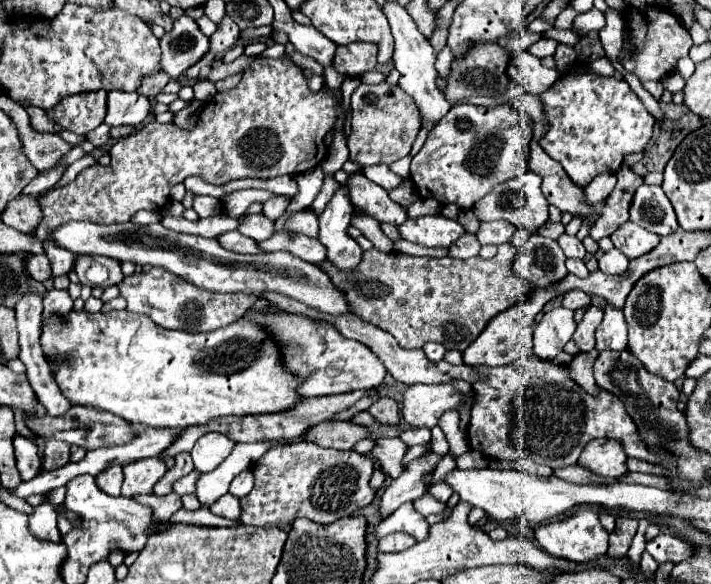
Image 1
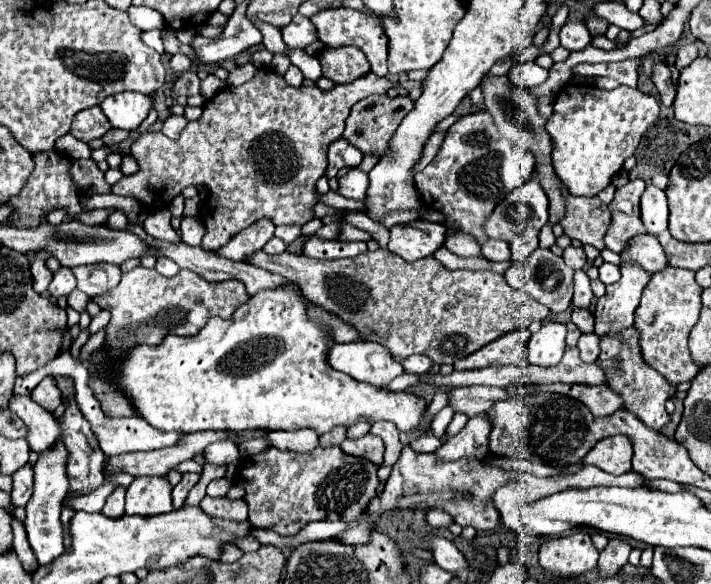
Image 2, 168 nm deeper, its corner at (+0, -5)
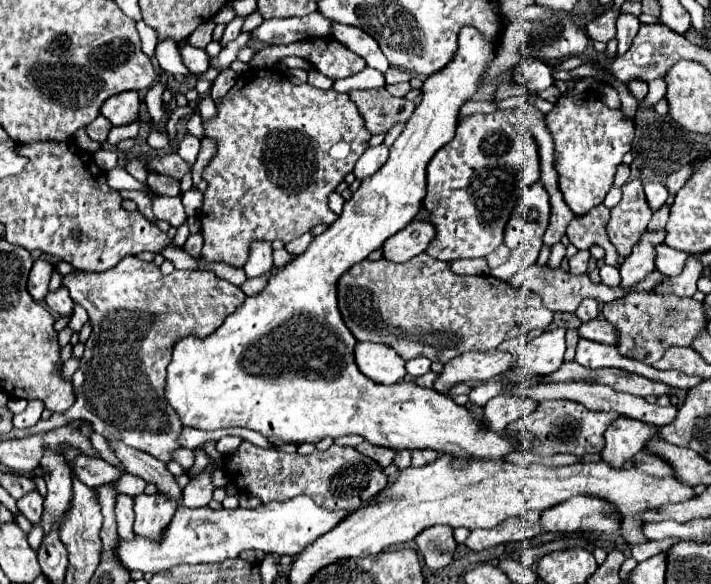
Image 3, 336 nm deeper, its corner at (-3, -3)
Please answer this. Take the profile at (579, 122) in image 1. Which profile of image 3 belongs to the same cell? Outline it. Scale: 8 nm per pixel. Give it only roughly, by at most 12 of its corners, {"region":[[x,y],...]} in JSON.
{"region":[[597,92],[545,116],[563,200],[599,206],[635,122]]}

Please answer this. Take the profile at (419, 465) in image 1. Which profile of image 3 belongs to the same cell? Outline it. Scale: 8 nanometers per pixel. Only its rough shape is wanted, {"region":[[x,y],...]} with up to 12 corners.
{"region":[[495,396],[485,404],[483,422],[501,432],[531,414],[531,398]]}

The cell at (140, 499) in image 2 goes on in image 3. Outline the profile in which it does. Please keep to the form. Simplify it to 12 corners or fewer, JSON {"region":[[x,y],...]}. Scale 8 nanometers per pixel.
{"region":[[163,494],[135,498],[135,534],[151,542],[177,504]]}

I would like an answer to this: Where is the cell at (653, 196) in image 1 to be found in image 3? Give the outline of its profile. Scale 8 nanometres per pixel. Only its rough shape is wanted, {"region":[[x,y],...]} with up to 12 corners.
{"region":[[647,182],[645,194],[653,210],[659,210],[669,196],[659,182]]}

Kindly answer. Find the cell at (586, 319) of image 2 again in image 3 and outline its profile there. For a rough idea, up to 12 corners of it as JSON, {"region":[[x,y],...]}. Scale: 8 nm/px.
{"region":[[603,318],[581,324],[579,336],[617,346],[617,330]]}

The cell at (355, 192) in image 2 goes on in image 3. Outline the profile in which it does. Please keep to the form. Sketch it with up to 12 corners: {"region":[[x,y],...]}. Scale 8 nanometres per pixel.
{"region":[[389,146],[367,148],[355,164],[355,178],[371,176],[387,162]]}

